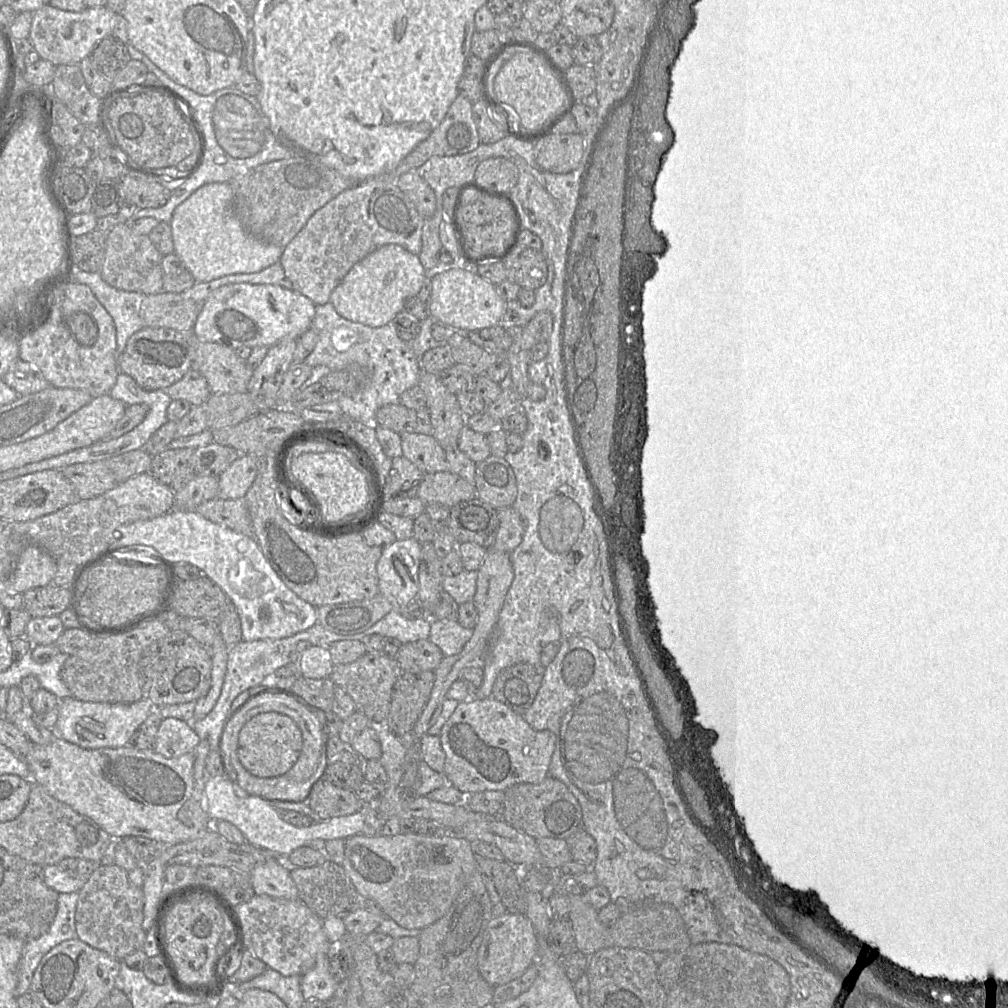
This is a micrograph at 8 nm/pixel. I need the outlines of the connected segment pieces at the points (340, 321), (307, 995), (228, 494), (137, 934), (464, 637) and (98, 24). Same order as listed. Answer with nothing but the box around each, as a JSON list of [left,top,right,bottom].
[[303,302,420,424],[302,954,338,1002],[217,454,257,498],[75,864,147,960],[429,619,473,657],[28,4,114,67]]

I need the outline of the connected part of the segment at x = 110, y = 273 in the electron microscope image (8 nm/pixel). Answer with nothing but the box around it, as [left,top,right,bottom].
[100,223,164,294]

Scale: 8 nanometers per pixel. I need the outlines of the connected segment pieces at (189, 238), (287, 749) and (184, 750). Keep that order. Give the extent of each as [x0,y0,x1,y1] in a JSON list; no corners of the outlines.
[[170,183,284,282],[238,712,302,778],[154,718,200,758]]

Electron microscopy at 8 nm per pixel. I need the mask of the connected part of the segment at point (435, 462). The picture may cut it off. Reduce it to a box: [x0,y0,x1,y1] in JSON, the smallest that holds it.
[401,432,448,473]

